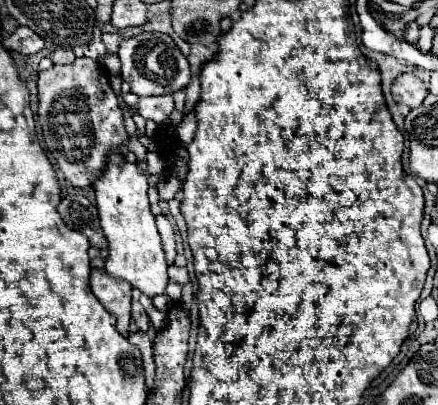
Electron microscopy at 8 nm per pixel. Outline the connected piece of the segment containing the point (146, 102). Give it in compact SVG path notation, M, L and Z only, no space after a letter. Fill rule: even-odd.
M161 95L161 97L141 97L139 101L139 113L145 119L153 119L155 123L165 121L173 111L173 97Z

